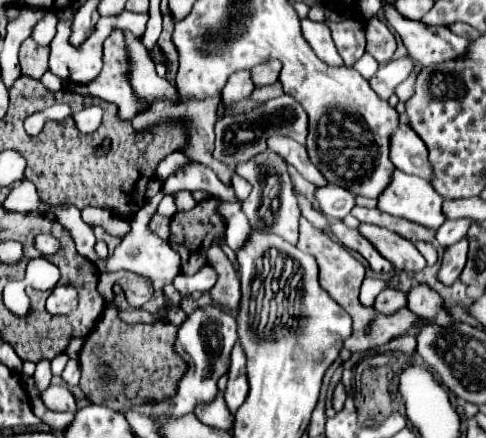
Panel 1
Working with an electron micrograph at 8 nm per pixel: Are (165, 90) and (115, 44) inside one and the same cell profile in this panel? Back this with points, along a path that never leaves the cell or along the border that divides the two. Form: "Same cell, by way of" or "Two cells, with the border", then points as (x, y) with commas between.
Two cells, with the border (125, 32), (129, 51), (129, 71), (127, 72), (129, 82), (139, 96), (145, 97), (152, 102)

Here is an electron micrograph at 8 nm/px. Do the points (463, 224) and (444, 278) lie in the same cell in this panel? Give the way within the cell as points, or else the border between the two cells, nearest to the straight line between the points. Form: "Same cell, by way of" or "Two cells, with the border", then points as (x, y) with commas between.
Two cells, with the border (445, 250), (448, 247), (451, 247), (452, 245), (458, 243), (458, 241), (461, 241), (462, 239), (466, 238)

